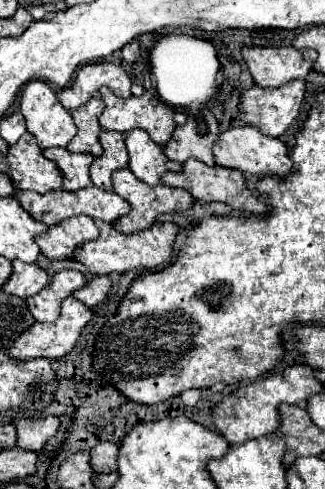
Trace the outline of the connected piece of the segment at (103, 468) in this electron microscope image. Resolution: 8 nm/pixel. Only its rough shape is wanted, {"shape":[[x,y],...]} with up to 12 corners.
{"shape":[[100,443],[90,453],[96,473],[118,469],[118,443]]}

